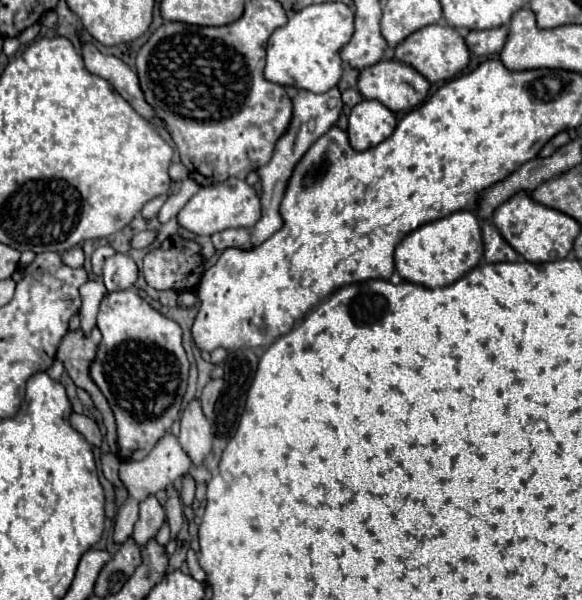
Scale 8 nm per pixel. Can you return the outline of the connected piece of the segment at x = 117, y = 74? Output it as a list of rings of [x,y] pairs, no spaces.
[[[81,41],[81,55],[85,61],[85,67],[89,73],[99,75],[103,79],[107,79],[115,91],[141,115],[141,117],[151,117],[157,123],[161,123],[155,117],[155,111],[151,109],[151,105],[147,105],[143,91],[139,89],[139,81],[135,71],[131,71],[121,59],[113,57],[113,55],[103,55],[97,51],[97,47],[93,43]]]

